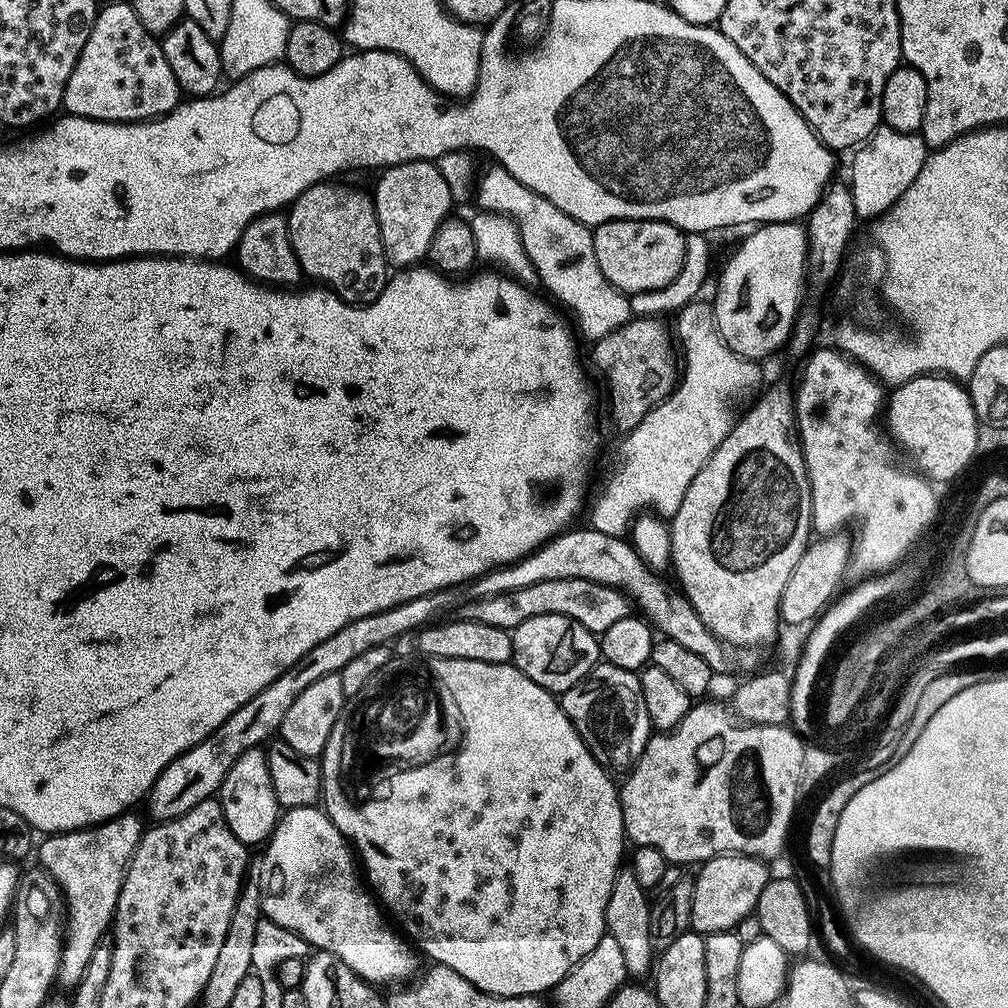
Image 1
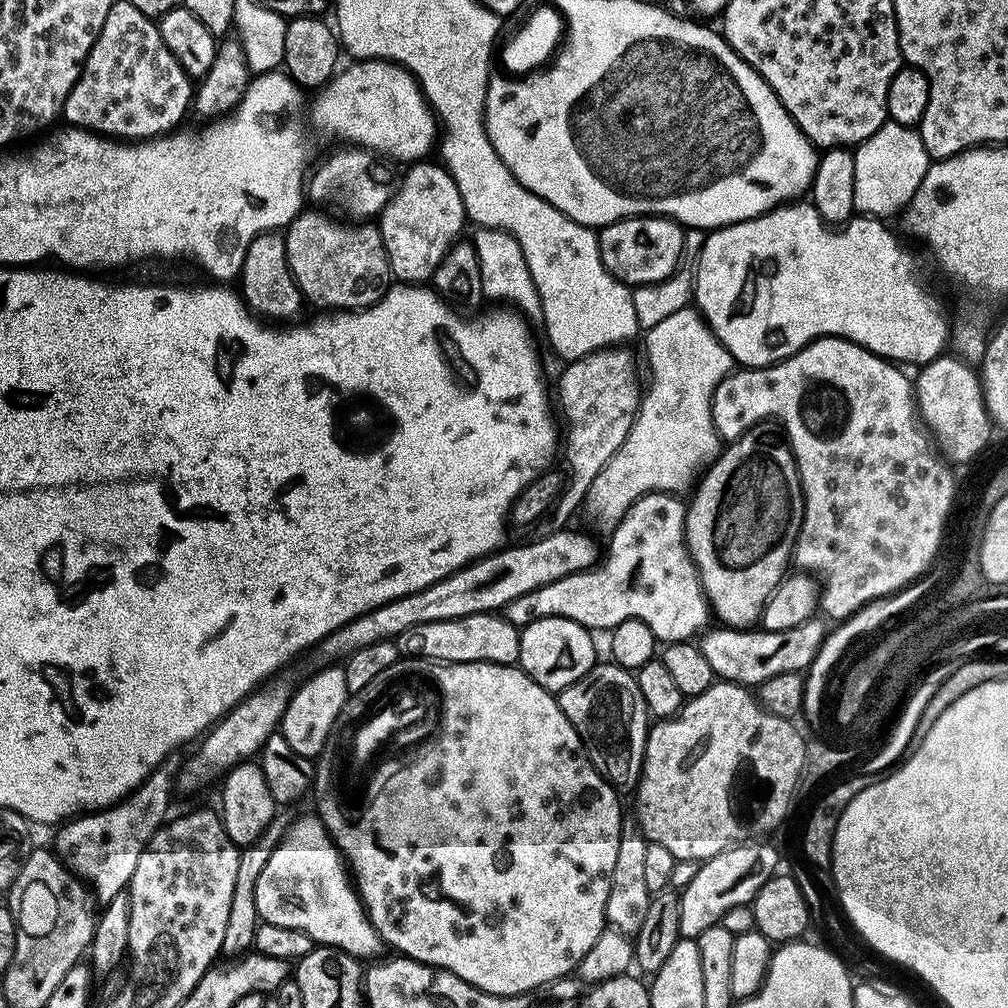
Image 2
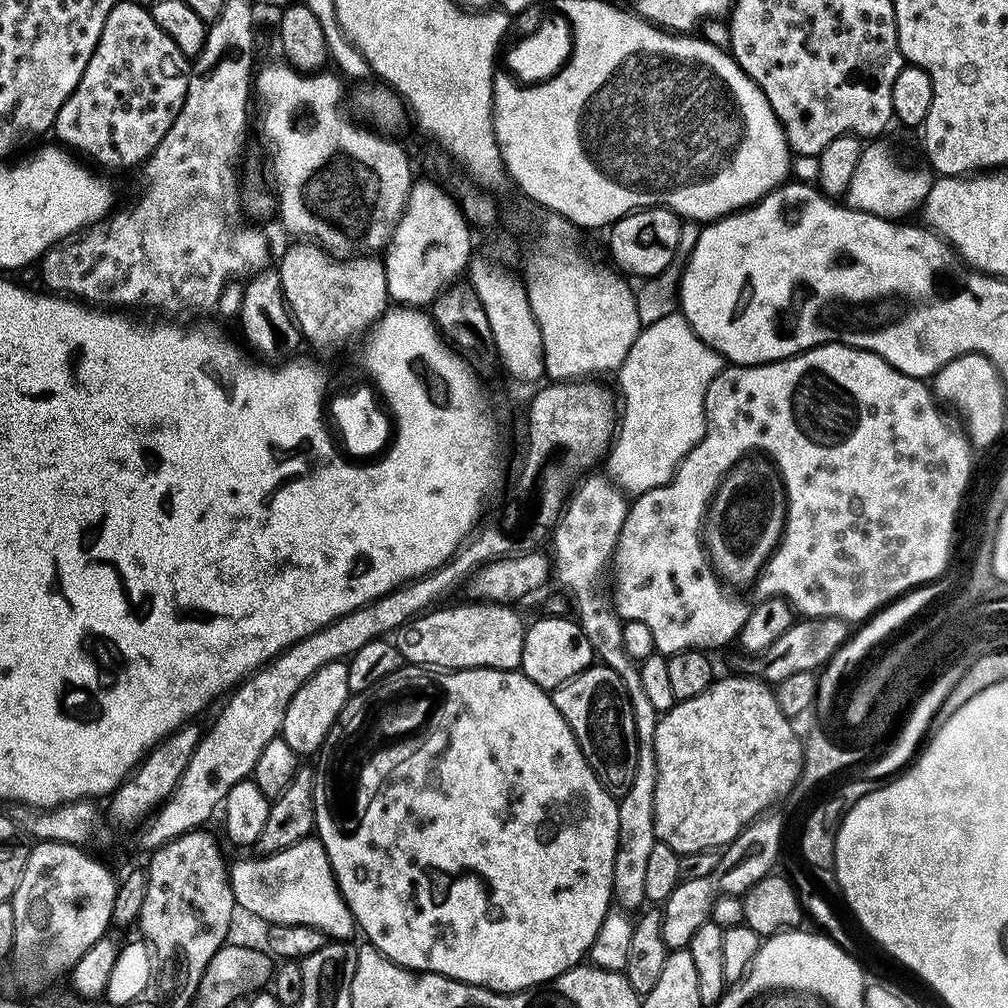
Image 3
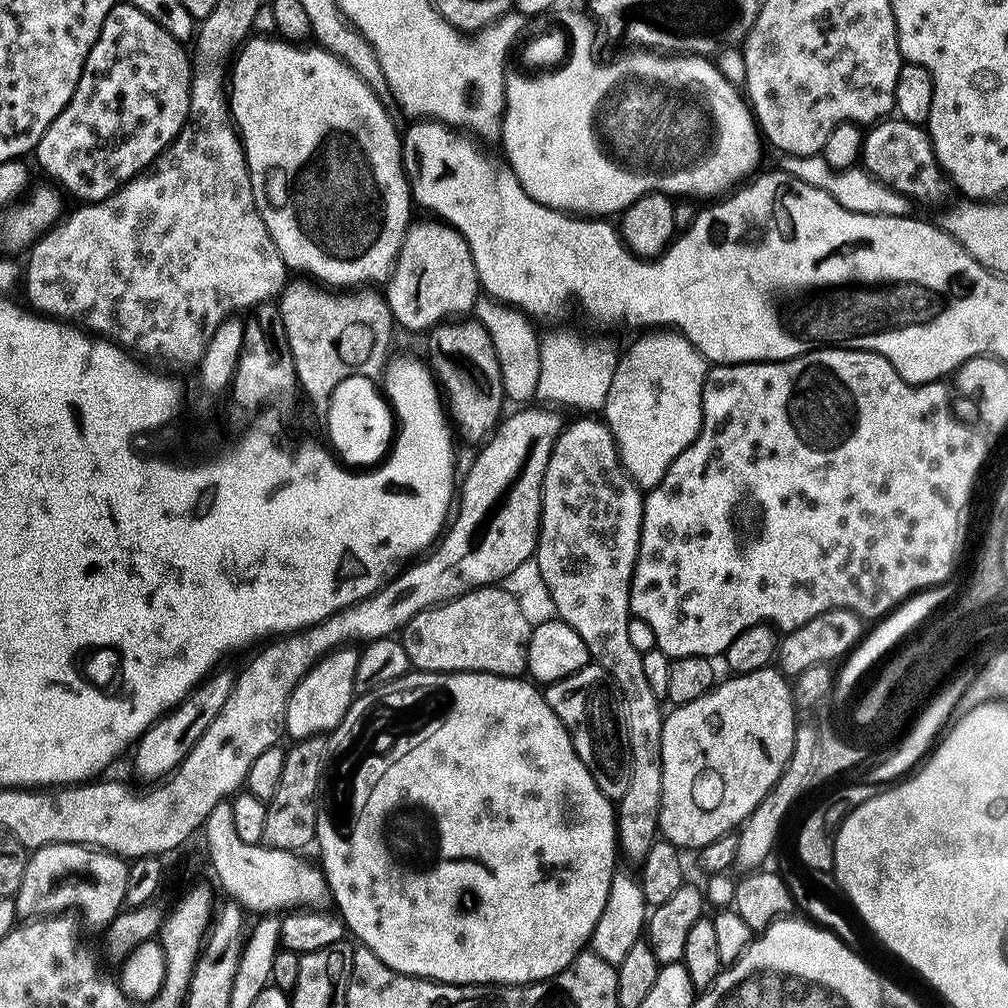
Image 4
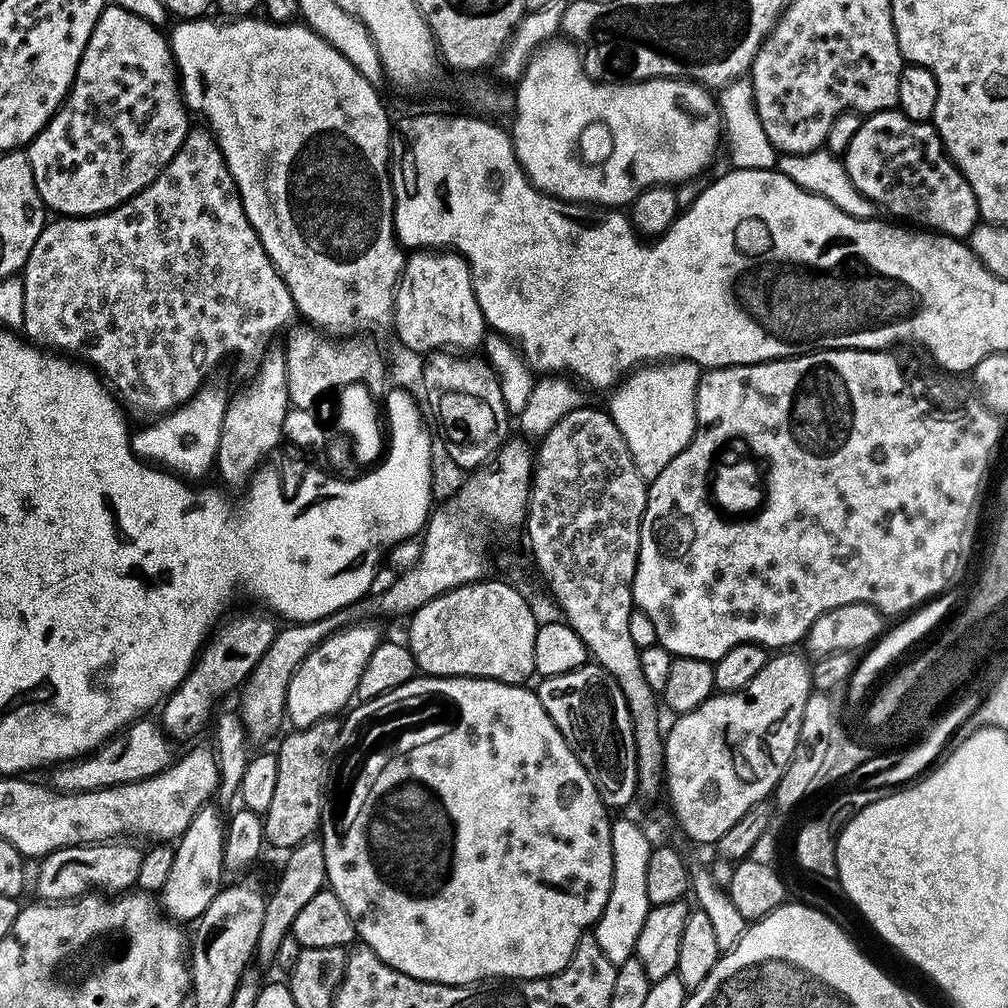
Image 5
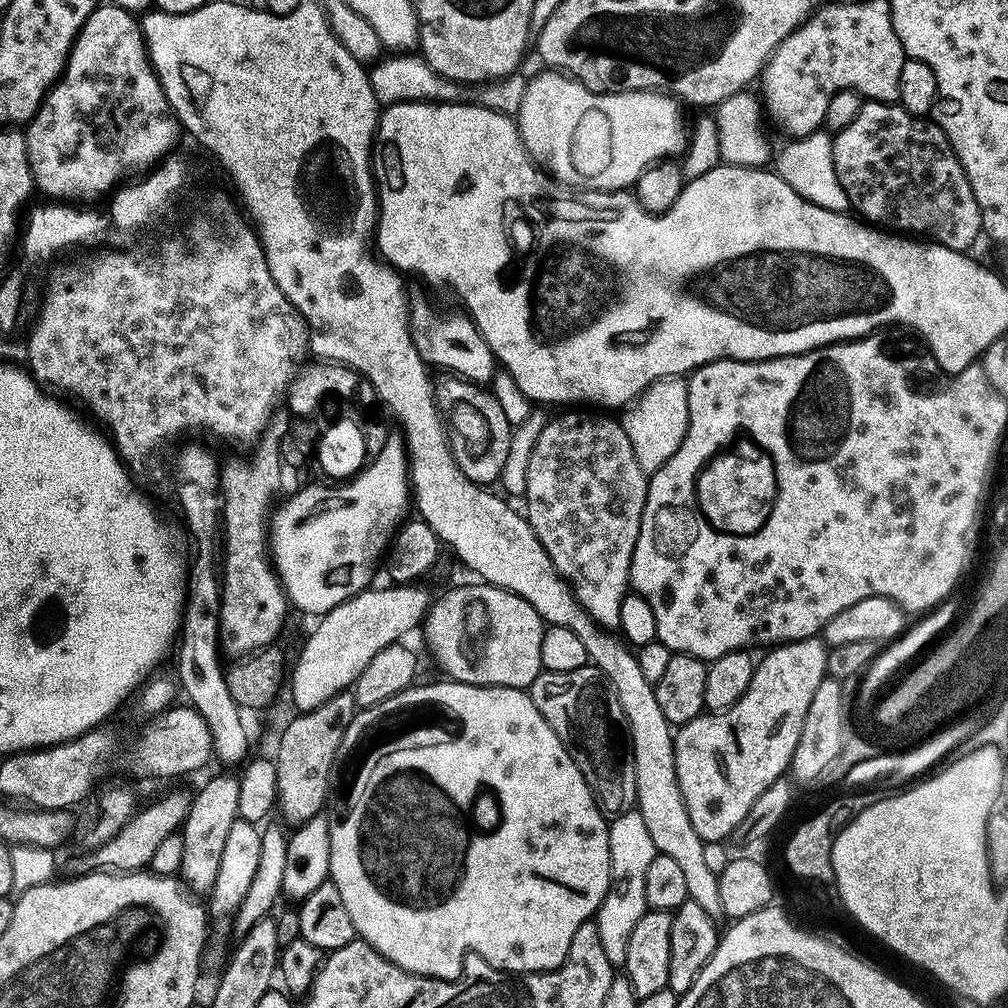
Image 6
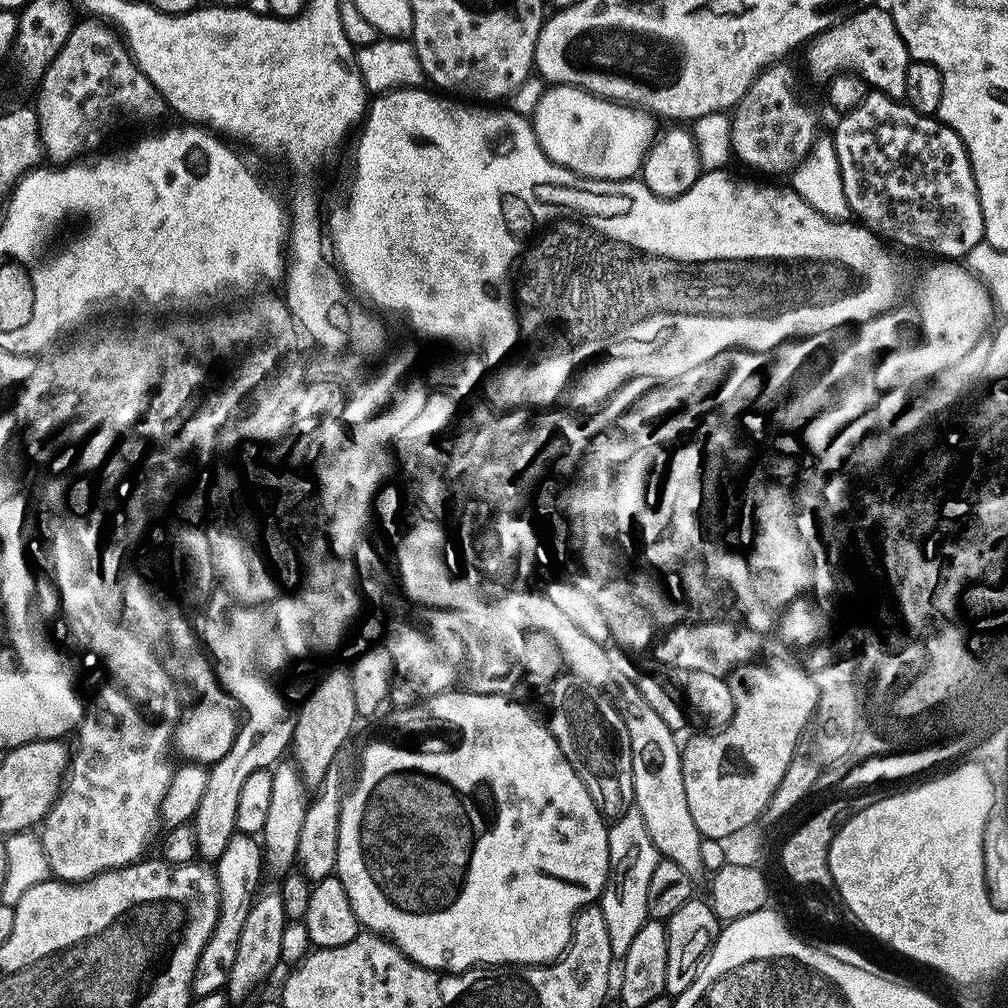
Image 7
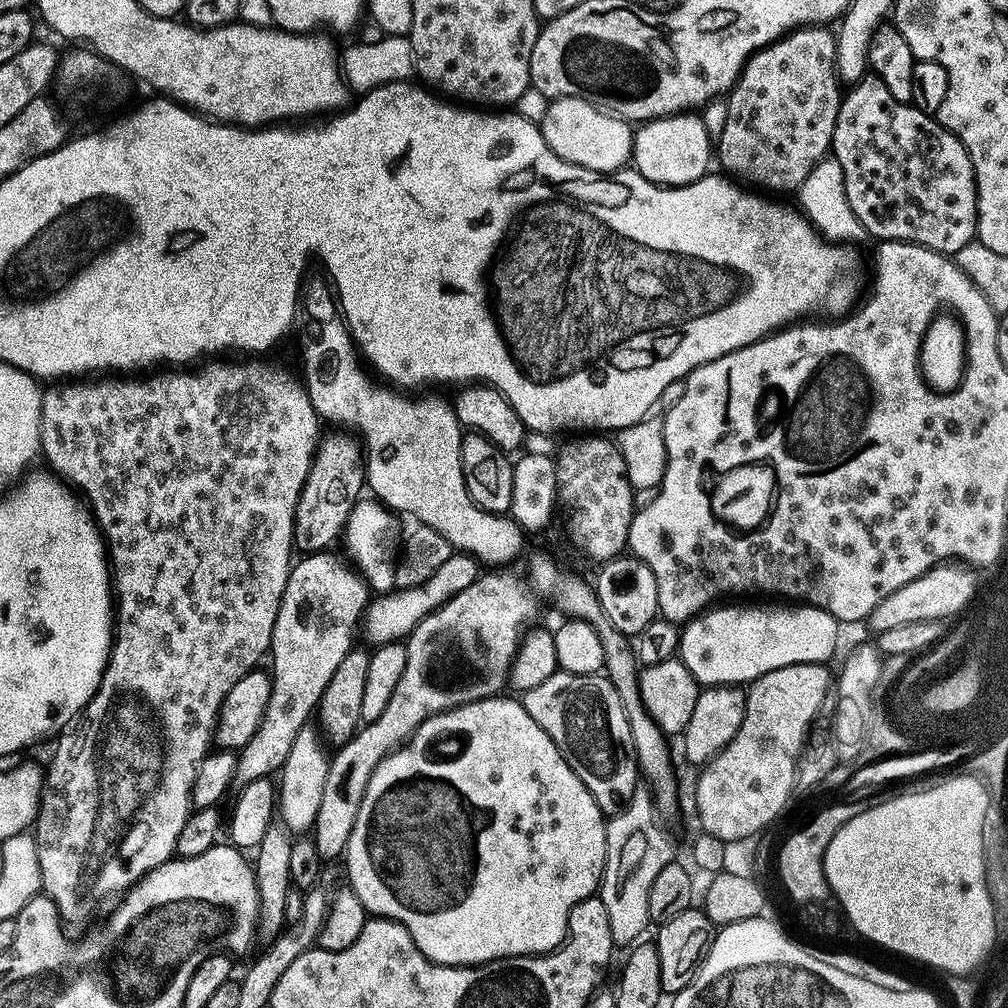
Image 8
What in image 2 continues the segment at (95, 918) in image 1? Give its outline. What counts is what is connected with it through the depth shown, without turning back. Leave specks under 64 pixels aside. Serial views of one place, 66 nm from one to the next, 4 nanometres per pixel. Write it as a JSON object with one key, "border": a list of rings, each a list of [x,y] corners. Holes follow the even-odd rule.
{"border":[[[170,758],[141,788],[125,798],[122,803],[116,804],[112,808],[106,808],[103,812],[85,814],[65,823],[57,831],[61,832],[57,834],[56,845],[54,845],[56,855],[72,869],[79,879],[84,881],[85,885],[94,893],[95,899],[99,903],[101,900],[101,905],[107,906],[110,902],[114,902],[114,898],[118,898],[118,894],[127,892],[128,887],[132,885],[134,870],[138,870],[138,861],[147,850],[148,843],[160,833],[160,829],[169,819],[168,811],[172,808],[172,796],[174,797],[177,775],[178,764],[175,764],[175,759]]]}

